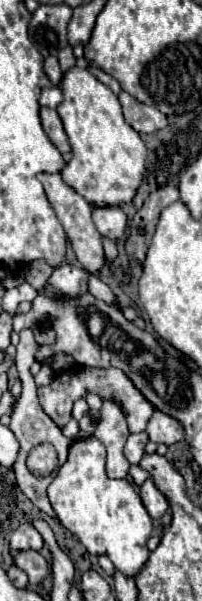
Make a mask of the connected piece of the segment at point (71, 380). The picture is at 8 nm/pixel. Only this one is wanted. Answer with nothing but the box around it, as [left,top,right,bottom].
[38,366,154,432]

